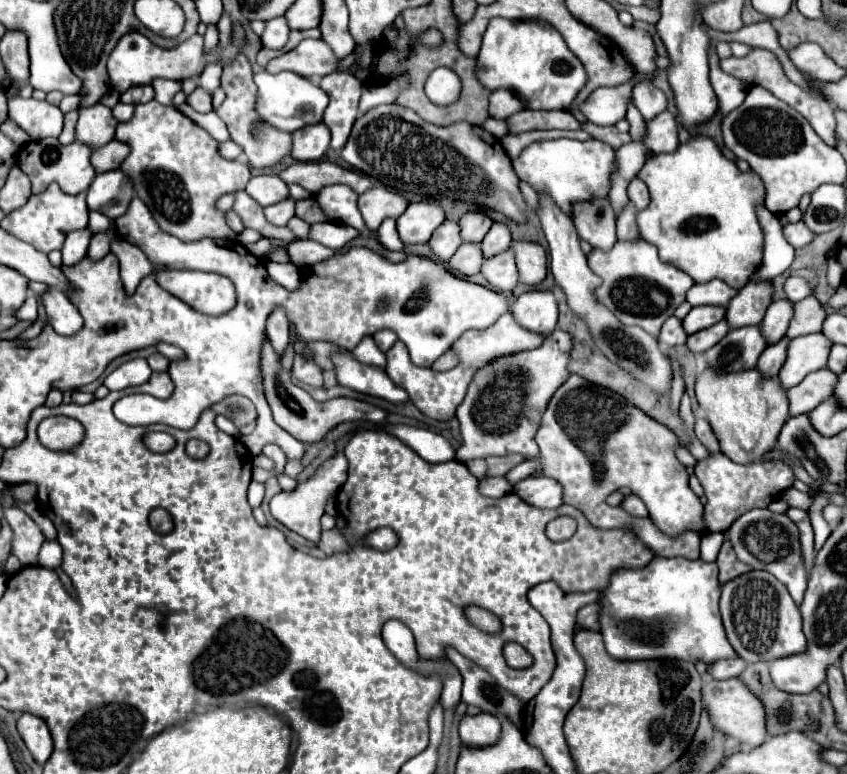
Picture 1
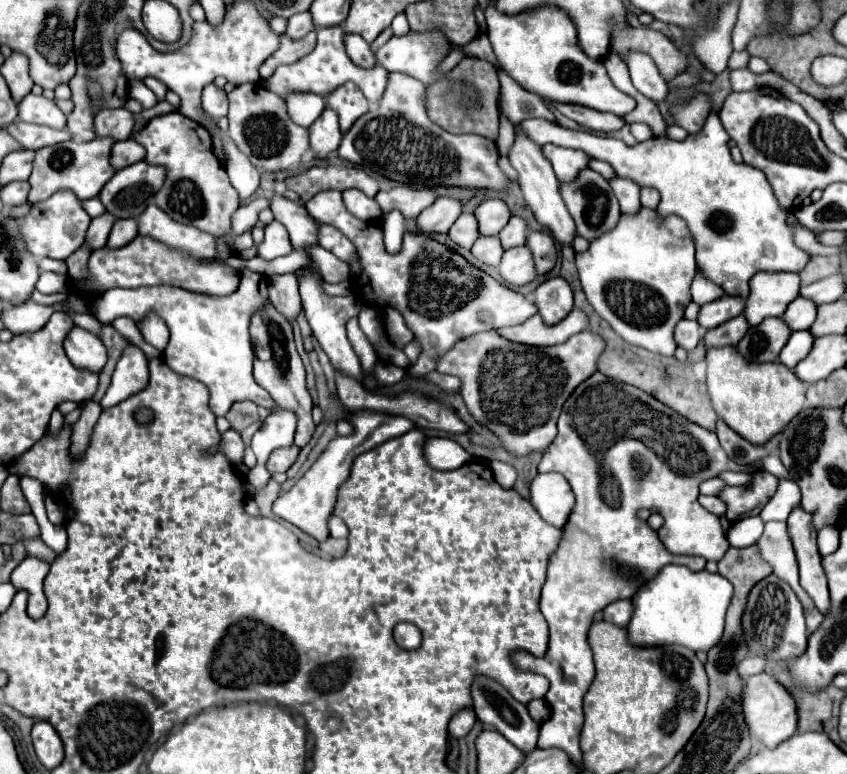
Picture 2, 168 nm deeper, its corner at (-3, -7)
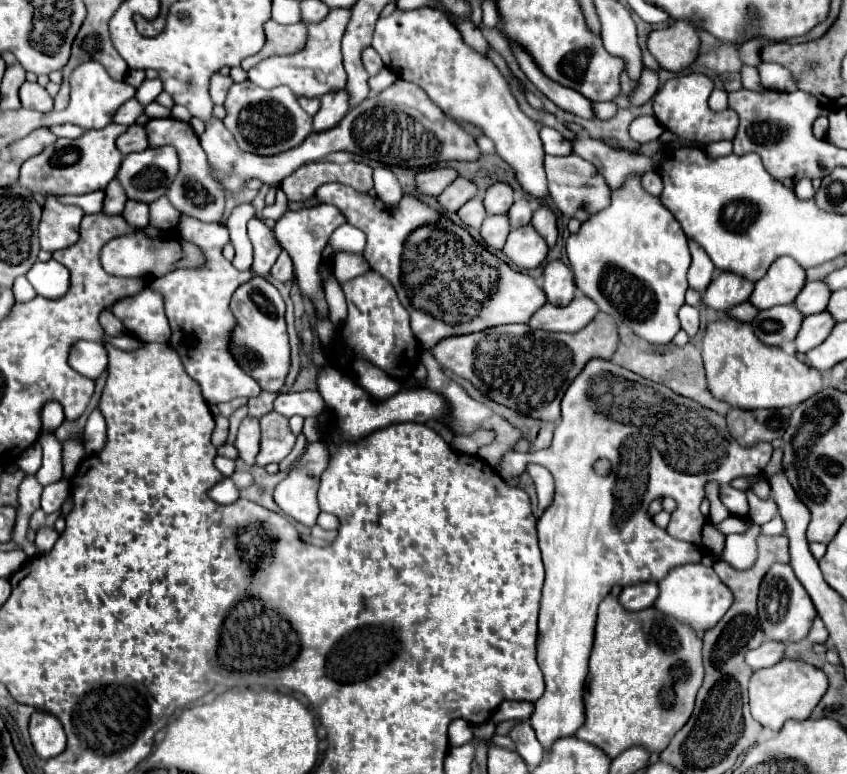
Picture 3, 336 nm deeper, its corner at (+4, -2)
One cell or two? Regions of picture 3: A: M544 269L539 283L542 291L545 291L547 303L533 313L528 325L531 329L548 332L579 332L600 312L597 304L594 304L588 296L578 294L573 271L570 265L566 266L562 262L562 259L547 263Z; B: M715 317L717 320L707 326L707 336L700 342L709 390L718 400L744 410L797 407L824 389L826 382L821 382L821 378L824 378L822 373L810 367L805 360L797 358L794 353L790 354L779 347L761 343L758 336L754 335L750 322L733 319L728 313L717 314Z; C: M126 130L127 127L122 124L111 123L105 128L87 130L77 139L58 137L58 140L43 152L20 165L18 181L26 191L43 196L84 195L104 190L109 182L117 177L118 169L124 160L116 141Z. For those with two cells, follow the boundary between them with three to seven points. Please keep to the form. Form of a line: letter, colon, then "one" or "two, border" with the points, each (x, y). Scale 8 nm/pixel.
A: two, border (577, 293), (566, 305), (558, 305), (547, 301)
B: one
C: one

